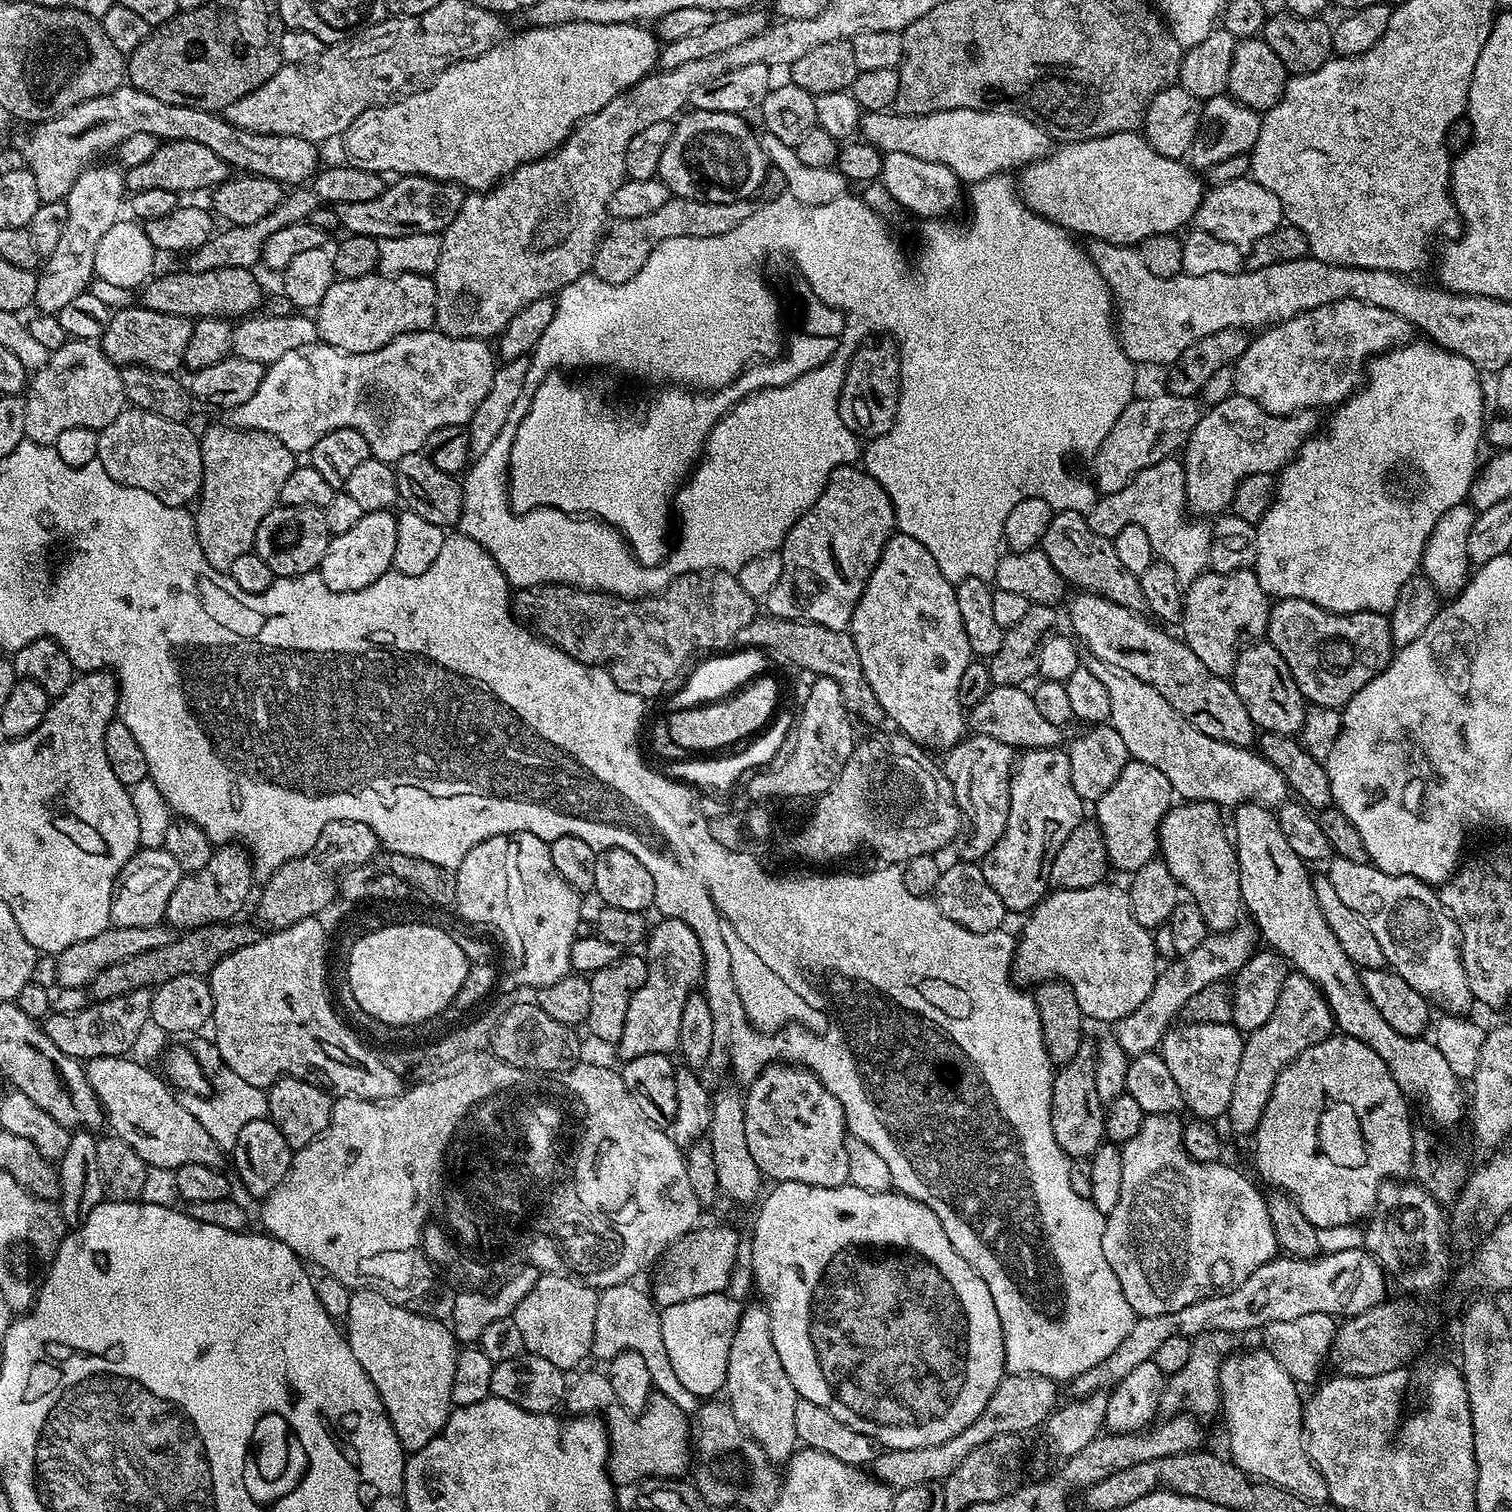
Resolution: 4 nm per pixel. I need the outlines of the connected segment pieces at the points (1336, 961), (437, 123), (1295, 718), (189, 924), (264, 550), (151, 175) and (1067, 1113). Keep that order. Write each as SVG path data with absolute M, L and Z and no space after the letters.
M1237 804L1234 809L1236 817L1230 820L1230 832L1234 837L1234 847L1236 849L1236 861L1238 862L1238 874L1240 875L1240 889L1244 899L1243 907L1252 915L1252 920L1256 923L1255 931L1264 935L1264 940L1269 949L1277 956L1283 958L1289 965L1292 964L1299 975L1310 978L1316 987L1324 994L1324 1001L1328 1004L1329 1011L1335 1027L1341 1033L1350 1038L1358 1038L1358 1042L1364 1042L1386 1062L1394 1082L1398 1082L1400 1093L1409 1101L1421 1100L1424 1108L1428 1111L1428 1116L1440 1128L1446 1128L1465 1119L1466 1116L1466 1092L1460 1089L1462 1080L1457 1077L1453 1070L1450 1070L1449 1063L1442 1058L1442 1053L1431 1044L1428 1038L1417 1038L1398 1034L1398 1030L1393 1030L1386 1023L1386 1018L1378 1014L1374 1002L1366 994L1366 986L1362 986L1360 972L1355 964L1346 958L1346 950L1342 950L1342 945L1338 938L1334 938L1330 926L1326 926L1326 918L1322 918L1322 910L1316 901L1314 888L1312 886L1312 876L1308 872L1309 865L1298 854L1294 854L1294 849L1286 842L1286 837L1282 834L1282 826L1278 826L1278 818L1273 809L1261 804Z
M570 22L566 26L550 26L549 28L525 27L523 31L513 40L508 38L495 44L484 54L478 54L469 60L454 62L446 70L442 70L442 74L438 74L431 84L421 88L419 92L411 92L409 96L401 96L390 104L382 104L378 108L371 108L358 114L358 118L354 118L354 122L342 137L344 148L348 151L347 159L354 167L362 170L381 174L396 172L395 174L400 176L428 176L432 180L459 184L461 188L471 190L476 194L487 192L488 189L495 188L515 168L520 168L523 164L529 164L535 160L541 160L542 157L555 152L568 139L569 134L581 120L593 116L598 110L602 110L602 106L606 106L606 102L618 98L618 94L622 94L627 88L634 86L641 78L647 76L657 67L662 47L655 31L638 24L602 26L598 22Z
M1252 642L1240 649L1240 656L1231 674L1231 682L1238 698L1242 698L1242 706L1250 710L1250 718L1257 729L1266 732L1277 732L1283 736L1296 736L1302 730L1306 701L1298 690L1298 682L1294 682L1294 674L1290 674L1290 666L1286 666L1286 658L1274 650L1274 646L1267 642Z
M236 842L217 847L202 870L181 875L178 886L174 886L174 894L170 894L164 920L173 929L191 930L239 917L236 915L243 910L254 881L254 865L249 856L248 849Z
M285 504L272 508L270 514L262 518L254 550L260 555L262 562L270 566L273 577L301 576L319 569L329 539L324 509Z
M170 140L161 143L160 148L142 166L134 166L124 172L124 186L129 193L142 190L170 190L177 194L200 192L203 188L215 190L229 179L230 166L214 150L202 146L202 142Z
M1081 1043L1078 1054L1070 1062L1059 1065L1052 1078L1050 1122L1054 1126L1054 1142L1072 1160L1087 1160L1105 1143L1104 1114L1106 1104L1100 1100L1095 1082L1096 1049Z

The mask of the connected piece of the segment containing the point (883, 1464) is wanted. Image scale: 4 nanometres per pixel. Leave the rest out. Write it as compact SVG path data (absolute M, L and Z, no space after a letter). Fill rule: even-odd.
M1006 1374L998 1382L994 1394L990 1394L990 1402L986 1402L986 1410L962 1430L962 1434L954 1434L946 1442L938 1446L922 1446L914 1450L881 1451L880 1457L870 1466L871 1475L881 1480L893 1490L918 1486L919 1484L939 1484L954 1470L958 1470L958 1462L970 1454L982 1442L990 1442L990 1438L998 1438L998 1434L1028 1434L1031 1428L1039 1429L1053 1408L1057 1407L1056 1400L1057 1381L1045 1376L1034 1374Z

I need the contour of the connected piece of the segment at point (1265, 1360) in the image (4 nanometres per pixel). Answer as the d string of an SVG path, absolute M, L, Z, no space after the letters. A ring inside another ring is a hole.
M1256 1346L1253 1352L1240 1352L1229 1360L1227 1357L1220 1366L1220 1402L1224 1424L1228 1427L1227 1455L1249 1478L1276 1484L1304 1500L1324 1502L1328 1500L1326 1482L1312 1465L1302 1435L1304 1404L1299 1391L1301 1389L1296 1381L1286 1374L1286 1370L1282 1370L1282 1366L1278 1366L1278 1362L1274 1362L1272 1355L1263 1347Z

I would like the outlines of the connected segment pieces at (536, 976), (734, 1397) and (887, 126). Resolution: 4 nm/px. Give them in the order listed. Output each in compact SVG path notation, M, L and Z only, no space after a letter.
M511 832L494 838L486 838L486 842L478 842L462 858L462 866L454 870L456 878L455 911L460 911L464 920L476 926L481 920L488 920L500 935L506 938L506 955L510 967L518 970L518 975L526 981L527 988L548 988L560 980L564 968L570 967L570 946L577 936L575 928L582 921L580 914L581 893L576 892L554 870L554 858L550 858L549 841L538 838L529 832Z
M749 1303L736 1320L734 1342L730 1342L728 1367L728 1396L726 1403L732 1407L736 1423L762 1446L773 1462L787 1462L797 1451L798 1441L794 1430L794 1406L797 1402L794 1382L782 1370L782 1358L774 1350L774 1334L770 1314L763 1303Z
M963 108L962 110L938 110L934 114L902 114L895 110L886 112L864 112L861 115L858 132L867 143L887 154L910 154L923 158L926 162L938 162L950 166L956 177L965 185L971 186L991 176L1011 173L1011 168L1023 170L1027 164L1043 159L1054 147L1054 141L1047 132L1030 122L1022 114L1009 108Z

